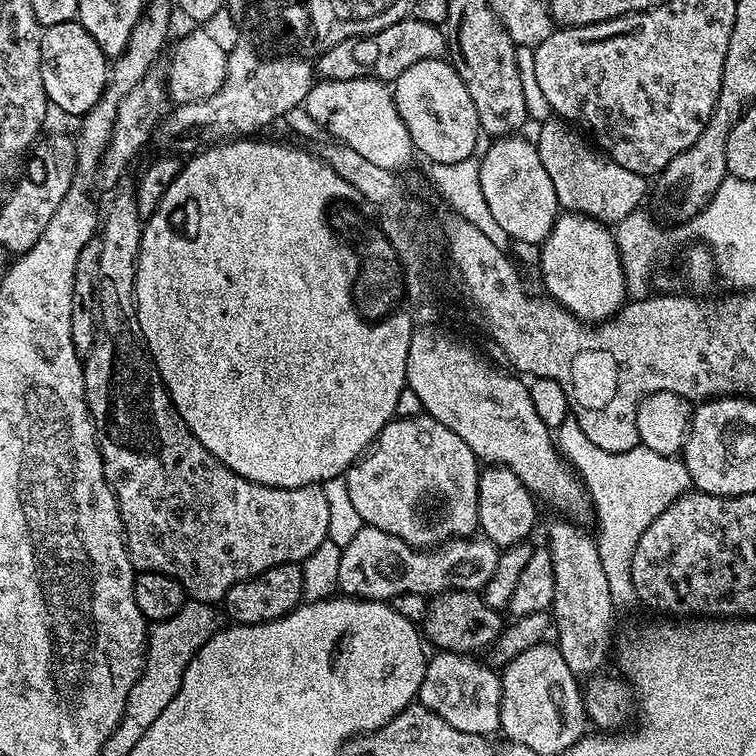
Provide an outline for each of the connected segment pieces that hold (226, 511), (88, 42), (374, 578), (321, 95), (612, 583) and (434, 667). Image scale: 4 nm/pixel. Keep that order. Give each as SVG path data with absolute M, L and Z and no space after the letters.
M117 191L112 205L108 208L108 217L103 217L102 227L98 232L98 239L102 246L102 254L98 262L98 278L96 279L96 337L94 346L88 351L84 366L84 393L88 399L88 414L92 425L96 428L96 444L100 447L100 457L104 463L106 482L112 485L112 493L116 496L120 517L124 523L124 540L128 544L128 557L133 569L137 573L161 572L172 576L183 586L185 593L193 600L199 600L201 604L209 606L223 601L224 595L238 582L242 582L251 576L262 574L262 570L270 570L270 566L279 564L300 564L322 542L328 539L327 527L329 525L329 507L326 504L326 496L322 487L311 484L301 488L275 488L265 484L255 484L246 478L239 476L234 470L230 470L186 426L186 422L176 413L172 399L164 388L162 378L156 369L156 363L152 360L150 350L146 346L146 338L142 334L142 326L138 326L138 310L136 309L136 259L140 253L140 233L142 231L142 217L138 214L136 197L131 191Z
M79 19L59 23L41 31L42 82L46 86L49 105L61 108L68 116L82 118L98 103L108 84L110 58L90 38L90 30L80 25Z
M364 526L355 535L354 540L344 547L338 569L339 591L345 596L355 596L358 600L385 602L391 602L398 594L407 592L429 598L438 596L441 592L480 592L486 586L486 582L490 582L494 566L498 566L500 554L501 549L483 538L450 540L435 550L421 550L402 542L402 538L394 538L394 534L386 534L386 530Z
M372 77L352 78L350 80L321 79L313 83L310 94L306 94L303 106L314 121L324 128L333 141L350 146L350 150L358 150L362 158L382 166L386 170L396 172L404 168L414 157L410 130L406 130L406 122L402 122L402 114L398 114L396 100L392 96L392 88L383 80L374 80Z
M648 452L644 456L637 454L604 454L592 464L592 472L596 477L587 481L586 487L594 509L594 521L600 527L600 533L595 533L598 558L602 558L602 571L606 574L606 586L610 586L610 598L613 609L628 608L637 603L632 577L634 550L638 546L638 538L646 534L646 526L658 518L676 499L693 487L690 474L683 459L676 456L663 456Z
M440 650L435 655L424 665L419 703L438 714L438 718L450 722L454 730L486 737L491 737L492 732L499 733L502 706L499 675L487 663L479 664L476 658L468 654Z

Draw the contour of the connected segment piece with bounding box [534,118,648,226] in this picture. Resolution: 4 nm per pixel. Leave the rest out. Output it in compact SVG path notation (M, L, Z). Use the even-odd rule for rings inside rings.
M550 118L543 121L539 128L541 130L534 143L563 211L614 226L642 206L648 184L645 177L618 166L567 121Z

